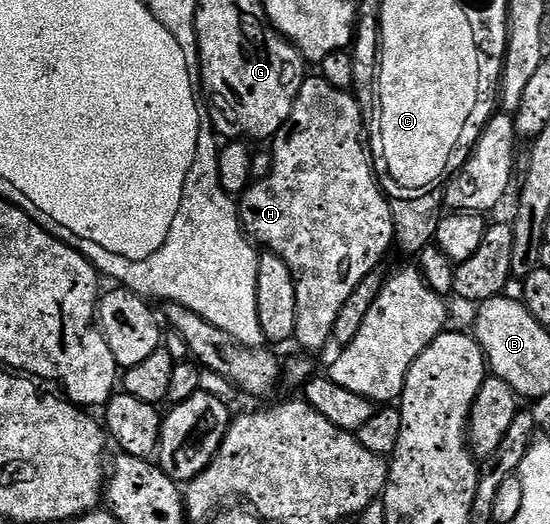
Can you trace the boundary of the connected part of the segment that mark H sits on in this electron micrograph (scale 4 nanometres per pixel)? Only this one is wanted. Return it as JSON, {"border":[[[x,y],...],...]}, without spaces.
{"border":[[[322,78],[304,79],[301,90],[295,99],[293,110],[289,118],[281,126],[281,130],[273,137],[273,157],[272,170],[264,180],[256,180],[242,193],[238,201],[239,218],[243,222],[243,230],[256,245],[262,246],[266,251],[277,254],[285,266],[293,274],[293,282],[297,286],[297,326],[295,327],[294,343],[299,343],[301,347],[308,348],[311,352],[319,352],[326,344],[329,344],[333,334],[333,322],[337,322],[337,314],[341,314],[341,306],[349,302],[349,294],[361,286],[361,282],[367,275],[376,271],[383,260],[383,255],[395,244],[395,227],[393,226],[393,214],[388,197],[383,197],[383,192],[379,189],[379,184],[375,181],[375,172],[371,169],[371,160],[367,157],[367,148],[363,145],[365,141],[365,125],[363,123],[363,112],[359,109],[358,102],[350,91],[328,84]]]}

